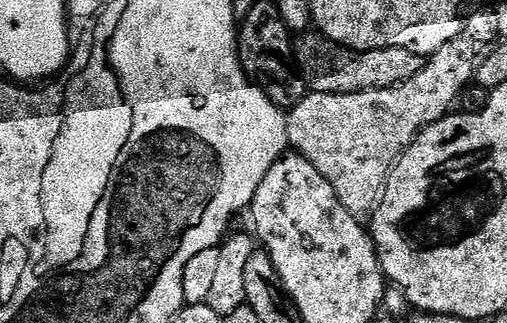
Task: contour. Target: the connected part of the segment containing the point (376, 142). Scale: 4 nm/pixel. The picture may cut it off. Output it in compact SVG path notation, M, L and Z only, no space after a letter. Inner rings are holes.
M464 46L464 50L460 50L460 62L452 62L452 66L432 66L432 62L424 64L418 72L392 86L356 90L354 93L312 90L290 112L287 111L282 129L285 143L288 142L288 148L293 153L300 154L313 164L319 175L330 184L339 202L352 215L365 217L372 206L370 198L379 193L386 180L386 174L382 172L382 158L394 148L408 145L427 124L449 113L456 96L468 80L471 81L474 63L481 50L482 46Z

